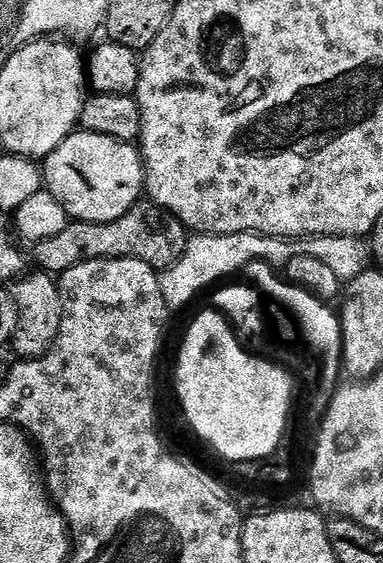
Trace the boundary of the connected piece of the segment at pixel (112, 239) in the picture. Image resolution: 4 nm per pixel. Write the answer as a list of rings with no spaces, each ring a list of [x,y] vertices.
[[[141,201],[122,217],[109,223],[69,222],[58,237],[50,237],[46,241],[35,244],[31,248],[32,255],[41,272],[51,273],[59,277],[66,269],[74,269],[74,265],[82,265],[95,259],[137,259],[146,261],[156,272],[168,271],[184,256],[188,247],[190,232],[184,224],[151,201]]]

